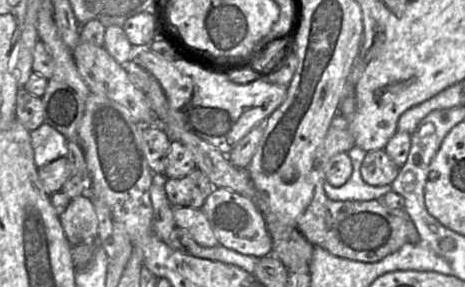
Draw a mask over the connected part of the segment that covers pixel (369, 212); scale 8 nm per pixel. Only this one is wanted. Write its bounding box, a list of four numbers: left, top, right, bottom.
[295,113,411,263]

